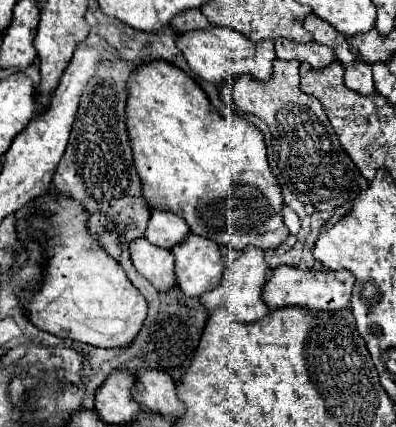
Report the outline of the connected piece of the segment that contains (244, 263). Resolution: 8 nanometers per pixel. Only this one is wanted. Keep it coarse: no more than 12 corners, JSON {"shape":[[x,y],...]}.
{"shape":[[250,245],[202,293],[212,313],[224,303],[238,321],[268,315],[264,251]]}

